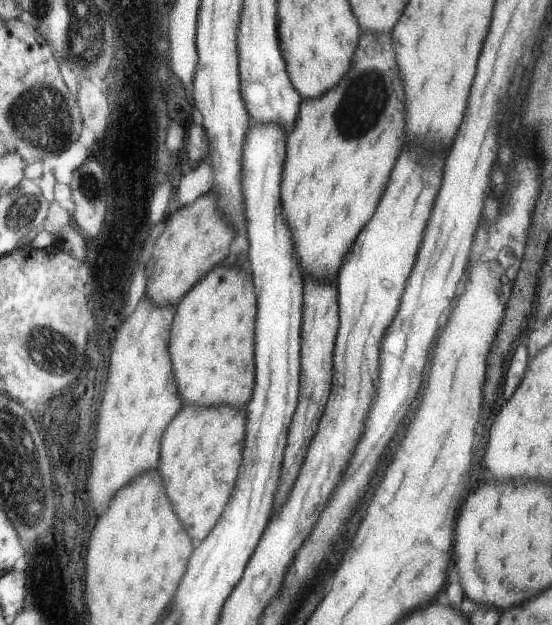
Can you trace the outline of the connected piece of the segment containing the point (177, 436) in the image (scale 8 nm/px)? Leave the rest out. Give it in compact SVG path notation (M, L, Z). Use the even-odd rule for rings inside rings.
M184 406L165 430L166 438L162 438L162 466L158 472L166 482L166 496L174 502L174 510L178 510L178 518L182 518L182 526L190 530L190 538L204 541L214 526L221 520L226 505L229 504L233 490L236 488L238 473L242 464L242 453L245 452L246 412L234 410L232 406Z

